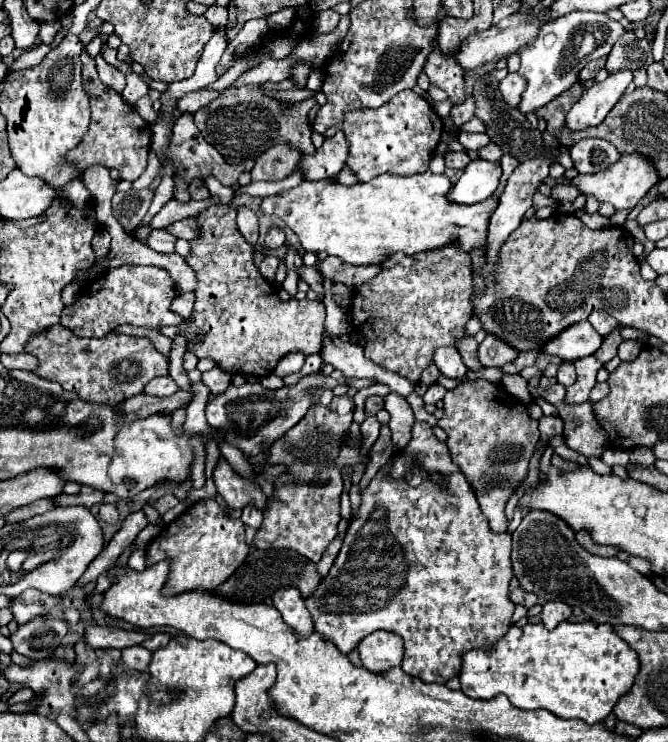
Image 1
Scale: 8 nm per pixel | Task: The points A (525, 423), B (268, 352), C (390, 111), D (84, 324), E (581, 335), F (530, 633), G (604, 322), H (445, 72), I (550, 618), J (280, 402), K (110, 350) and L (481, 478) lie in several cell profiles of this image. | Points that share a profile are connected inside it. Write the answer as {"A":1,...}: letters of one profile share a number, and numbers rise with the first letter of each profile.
{"A":1,"B":2,"C":3,"D":4,"E":5,"F":6,"G":7,"H":8,"I":9,"J":10,"K":11,"L":1}

